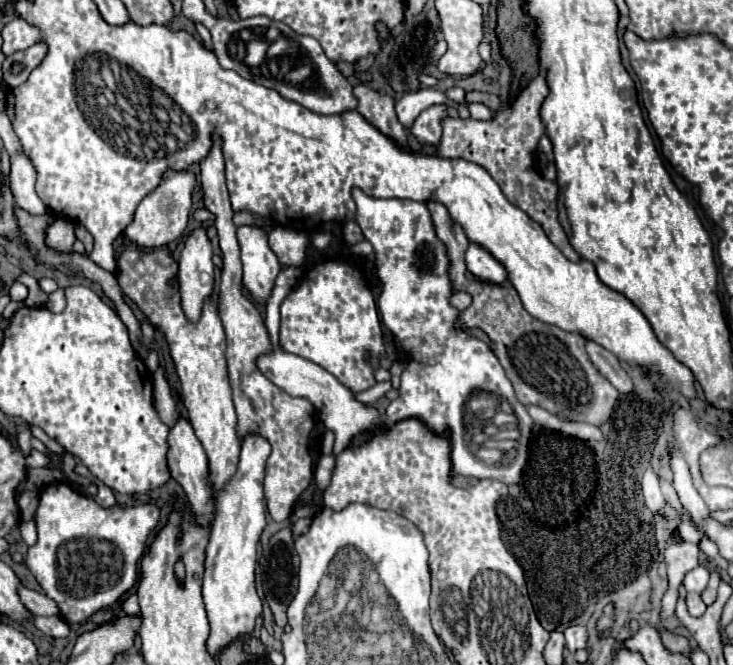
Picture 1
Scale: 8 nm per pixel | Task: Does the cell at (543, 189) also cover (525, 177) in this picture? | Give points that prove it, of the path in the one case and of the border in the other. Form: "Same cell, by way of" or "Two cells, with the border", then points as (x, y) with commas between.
Same cell, by way of (535, 179)

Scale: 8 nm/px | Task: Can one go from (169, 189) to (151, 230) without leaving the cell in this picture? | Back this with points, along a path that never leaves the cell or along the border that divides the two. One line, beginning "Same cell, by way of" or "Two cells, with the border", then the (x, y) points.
Same cell, by way of (165, 211)

